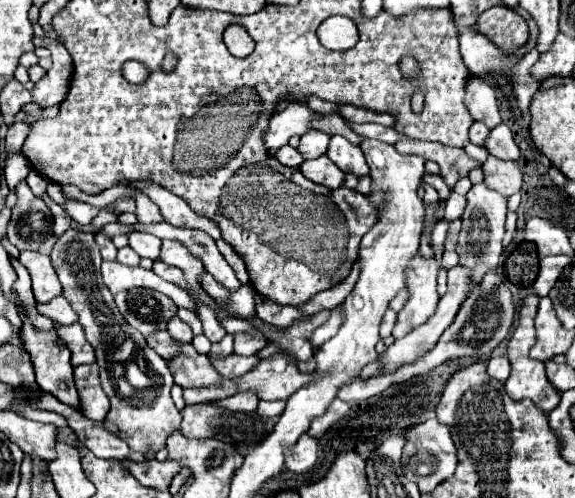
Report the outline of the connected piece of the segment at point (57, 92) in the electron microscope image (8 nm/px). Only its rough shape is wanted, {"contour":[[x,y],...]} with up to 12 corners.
{"contour":[[44,36],[53,67],[33,87],[41,109],[59,105],[73,63],[63,43]]}

